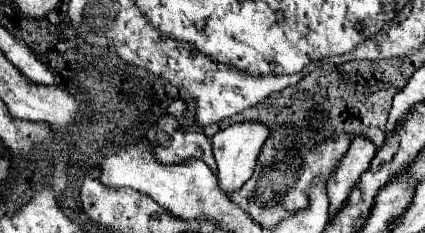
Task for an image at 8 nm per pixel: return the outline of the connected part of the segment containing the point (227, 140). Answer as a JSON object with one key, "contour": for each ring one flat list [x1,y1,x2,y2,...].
{"contour":[[244,122,244,124,232,124,212,136,212,148,214,158,218,164,218,188,224,194,234,194,242,188,242,184,254,174,254,168,258,164,260,150,268,138,268,128,264,124,256,122]]}

